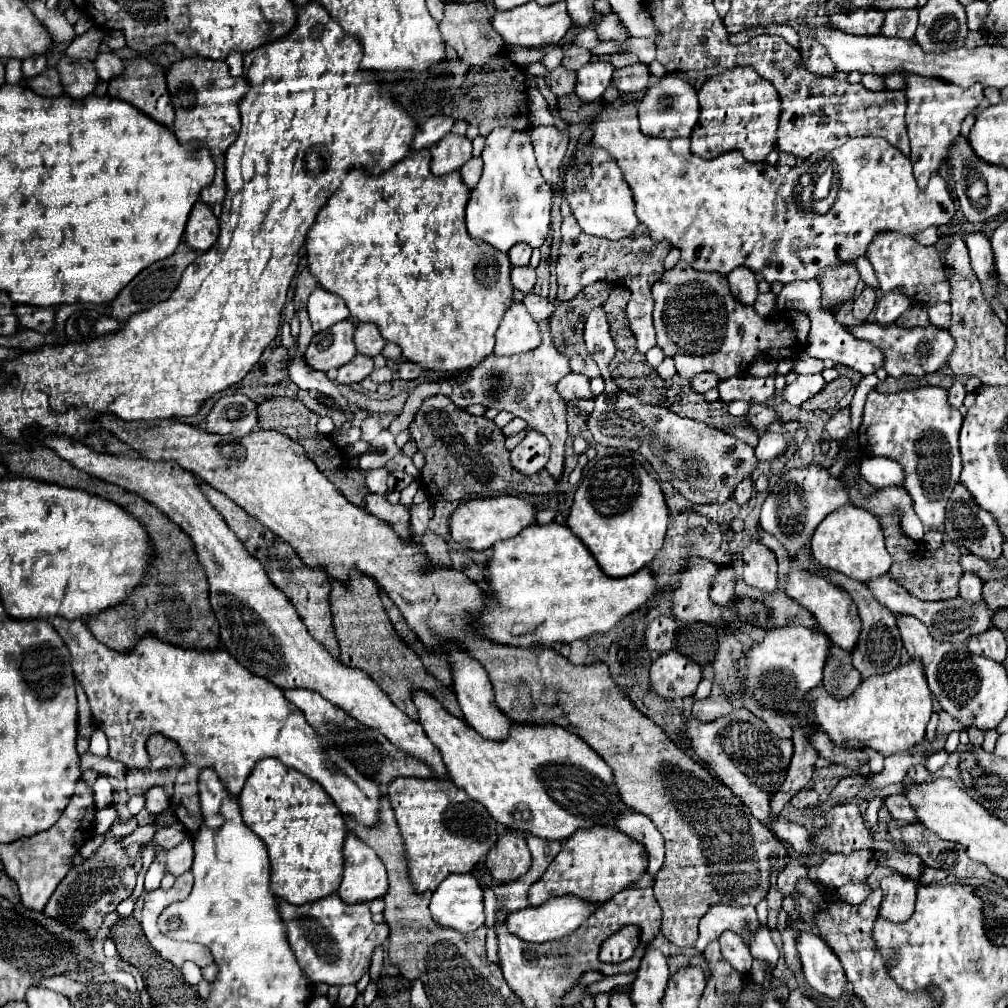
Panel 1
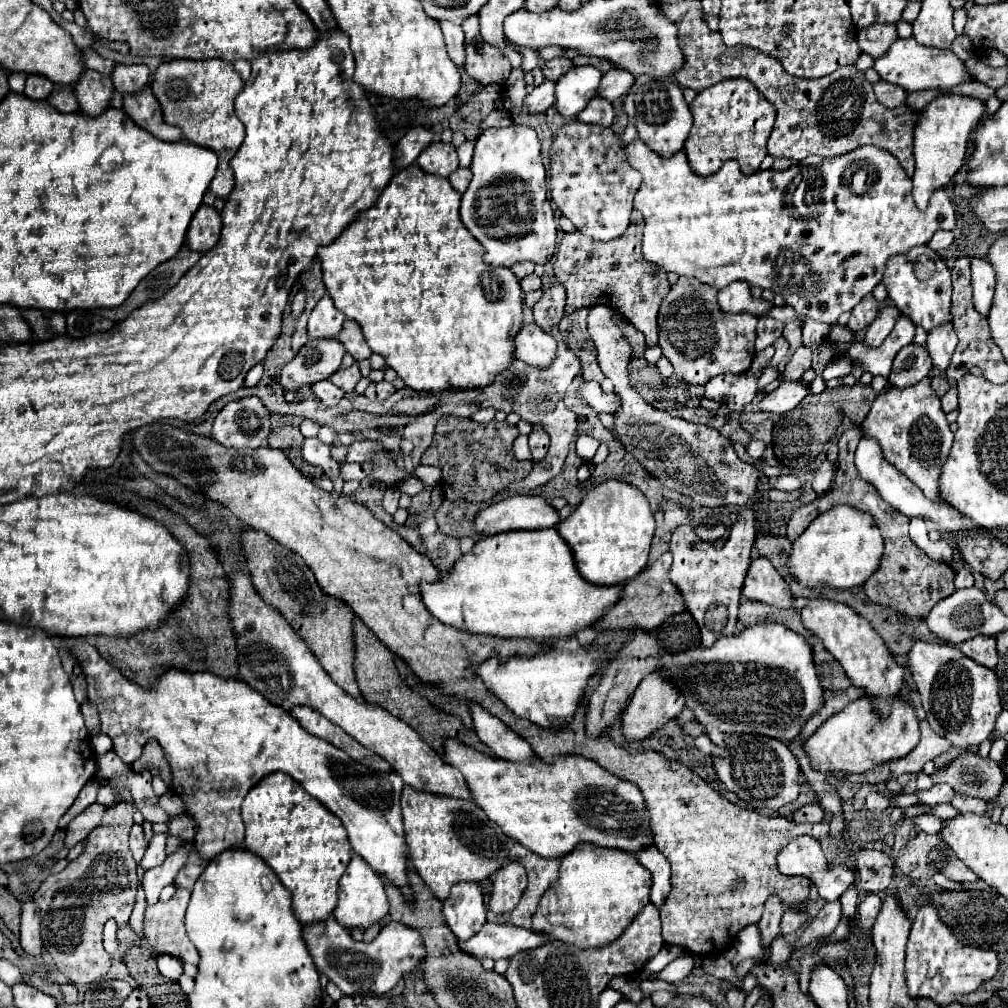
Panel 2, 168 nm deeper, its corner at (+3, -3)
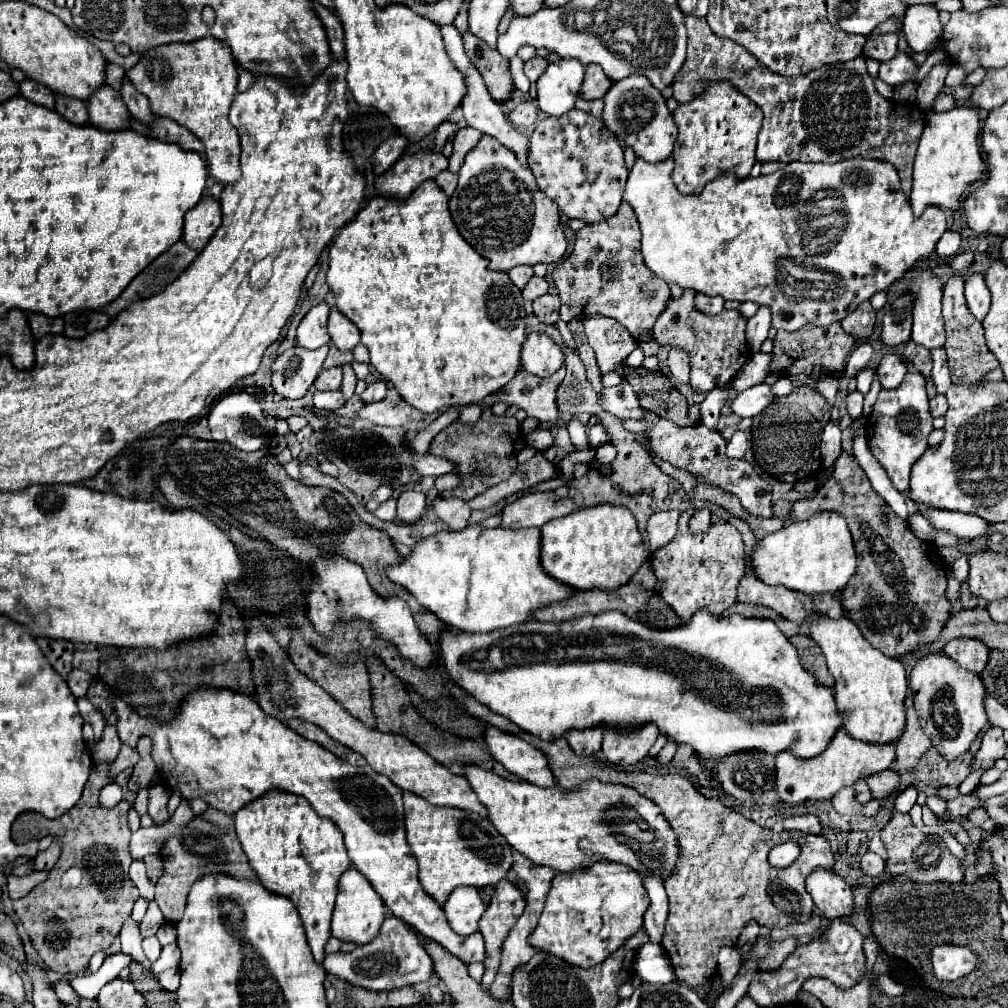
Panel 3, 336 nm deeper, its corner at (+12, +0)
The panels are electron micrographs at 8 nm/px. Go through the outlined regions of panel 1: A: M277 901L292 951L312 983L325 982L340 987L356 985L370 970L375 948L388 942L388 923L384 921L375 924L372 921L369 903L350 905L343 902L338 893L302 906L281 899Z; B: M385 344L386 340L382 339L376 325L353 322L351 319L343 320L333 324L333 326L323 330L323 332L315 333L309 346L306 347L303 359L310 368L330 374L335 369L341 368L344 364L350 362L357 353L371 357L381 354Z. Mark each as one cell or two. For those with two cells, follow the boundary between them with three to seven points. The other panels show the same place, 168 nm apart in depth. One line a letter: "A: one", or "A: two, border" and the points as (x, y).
A: one
B: two, border (354, 322), (353, 342), (357, 352)

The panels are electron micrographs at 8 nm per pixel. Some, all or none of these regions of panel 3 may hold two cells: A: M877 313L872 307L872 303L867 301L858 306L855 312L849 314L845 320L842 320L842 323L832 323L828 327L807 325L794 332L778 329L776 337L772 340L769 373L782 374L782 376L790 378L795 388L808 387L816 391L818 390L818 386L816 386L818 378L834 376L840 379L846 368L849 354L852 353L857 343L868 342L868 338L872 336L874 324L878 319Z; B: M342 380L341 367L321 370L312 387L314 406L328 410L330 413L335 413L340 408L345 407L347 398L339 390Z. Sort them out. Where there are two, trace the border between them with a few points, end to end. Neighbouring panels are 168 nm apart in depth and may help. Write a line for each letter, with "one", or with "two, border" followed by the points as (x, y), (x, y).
A: two, border (841, 323), (841, 326), (858, 341)
B: two, border (338, 389), (325, 390), (312, 390)

